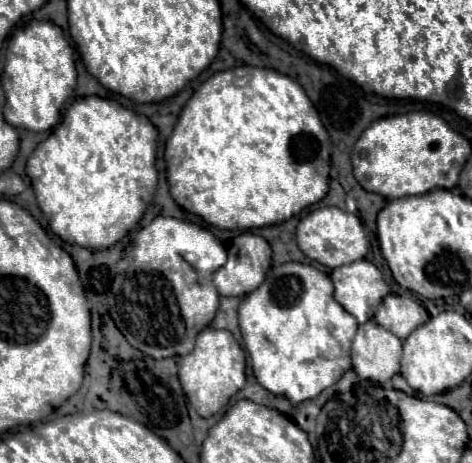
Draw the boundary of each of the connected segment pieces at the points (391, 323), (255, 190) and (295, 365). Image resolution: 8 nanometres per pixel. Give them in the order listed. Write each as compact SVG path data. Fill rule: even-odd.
M388 295L382 299L378 305L378 311L374 319L398 335L400 339L406 339L418 325L426 323L430 319L428 311L412 297L402 297L402 295Z
M240 65L234 69L218 71L214 73L202 87L188 99L184 105L180 119L172 131L172 135L166 141L166 171L167 181L170 185L172 199L186 211L202 217L206 223L218 227L218 229L256 229L266 225L278 225L282 221L288 221L290 217L298 215L302 209L306 209L312 203L318 203L328 193L328 175L330 175L330 137L326 129L322 127L322 121L318 119L316 107L310 103L308 95L304 93L302 85L288 75L282 75L273 69Z
M284 263L278 267L274 265L268 271L262 287L246 295L244 301L240 303L238 321L240 321L242 339L250 355L258 383L270 393L284 395L292 403L302 403L306 399L314 399L324 389L338 383L340 377L348 369L352 369L350 347L352 347L352 339L356 335L358 323L340 303L334 301L332 293L334 293L334 287L326 273L304 263Z

